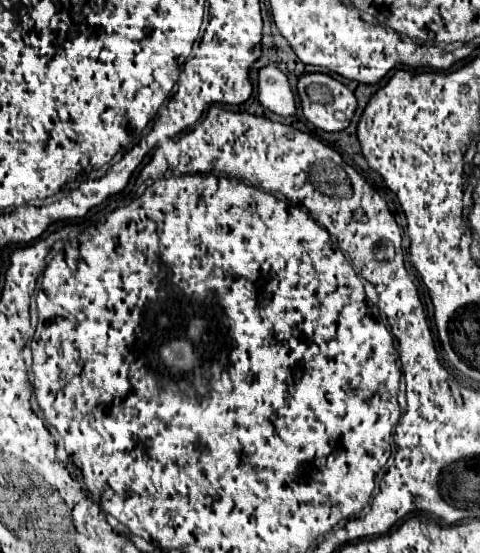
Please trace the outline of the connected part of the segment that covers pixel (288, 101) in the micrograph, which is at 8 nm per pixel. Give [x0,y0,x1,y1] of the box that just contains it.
[259,65,295,115]

